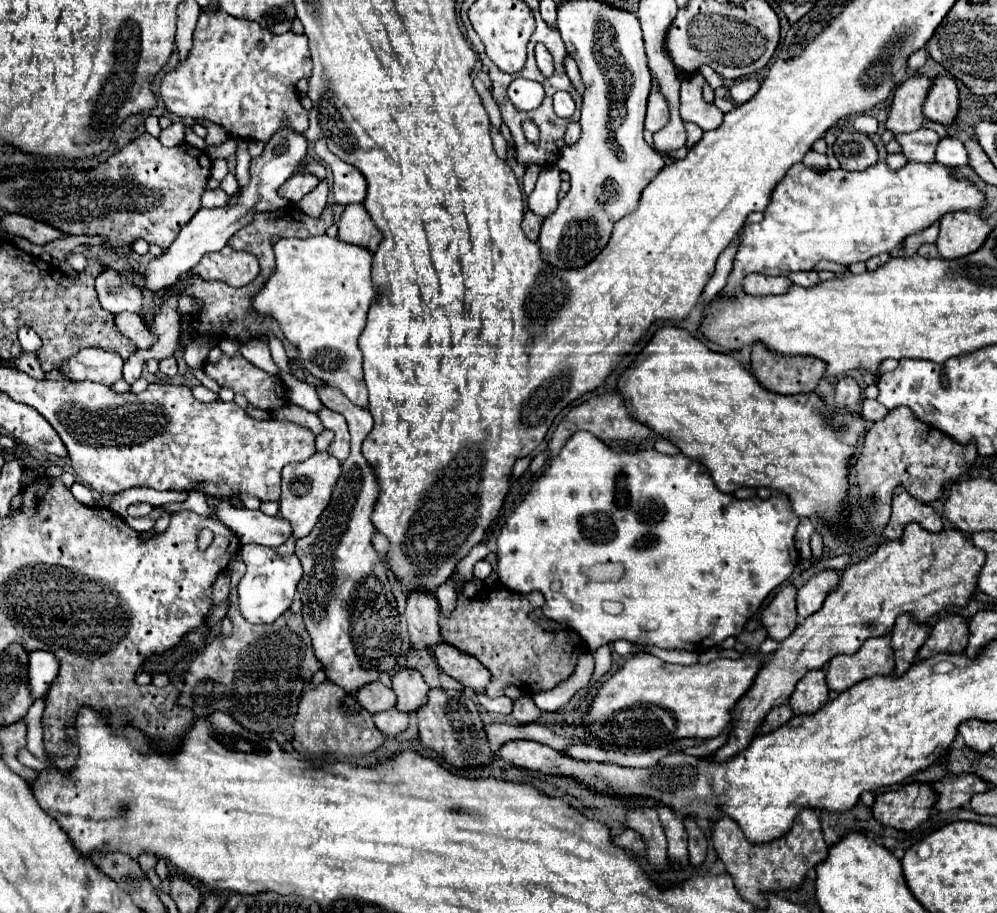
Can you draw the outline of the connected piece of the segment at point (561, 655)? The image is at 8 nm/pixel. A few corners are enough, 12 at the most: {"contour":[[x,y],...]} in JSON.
{"contour":[[498,582],[458,594],[442,642],[490,670],[486,696],[556,688],[588,648]]}

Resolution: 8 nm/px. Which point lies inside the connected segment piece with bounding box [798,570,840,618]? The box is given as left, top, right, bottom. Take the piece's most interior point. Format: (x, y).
(811, 596)

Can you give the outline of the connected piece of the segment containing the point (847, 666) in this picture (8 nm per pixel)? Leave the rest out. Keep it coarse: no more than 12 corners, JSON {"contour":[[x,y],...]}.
{"contour":[[870,638],[834,656],[826,684],[844,692],[894,670],[888,638]]}

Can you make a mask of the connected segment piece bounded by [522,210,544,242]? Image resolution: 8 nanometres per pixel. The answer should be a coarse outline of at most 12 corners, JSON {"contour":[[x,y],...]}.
{"contour":[[530,210],[524,216],[522,230],[530,240],[538,240],[542,220]]}

